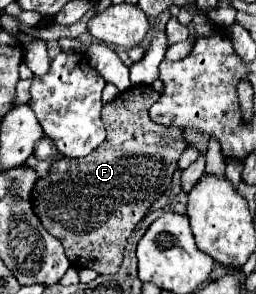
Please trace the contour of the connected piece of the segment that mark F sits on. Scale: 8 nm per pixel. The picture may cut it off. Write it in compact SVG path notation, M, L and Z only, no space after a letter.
M133 86L121 92L113 102L103 106L101 118L107 130L107 138L91 156L83 160L59 156L51 162L49 172L35 182L31 192L31 204L41 224L47 228L51 236L55 236L69 258L77 268L91 268L99 274L115 274L123 262L123 250L127 238L139 224L139 220L147 214L151 204L167 190L171 178L177 170L177 160L185 150L183 132L179 128L163 128L149 120L149 106L157 102L159 94L149 86Z

